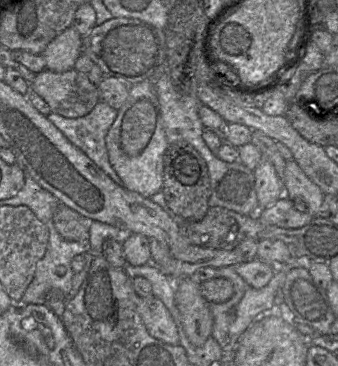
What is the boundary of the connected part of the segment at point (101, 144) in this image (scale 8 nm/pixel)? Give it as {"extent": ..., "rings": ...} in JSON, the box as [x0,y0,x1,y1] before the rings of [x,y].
{"extent":[47,100,124,187],"rings":[[[100,100],[85,116],[66,118],[51,112],[47,118],[116,184],[124,187],[109,161],[105,143],[107,132],[117,115],[118,110]]]}

